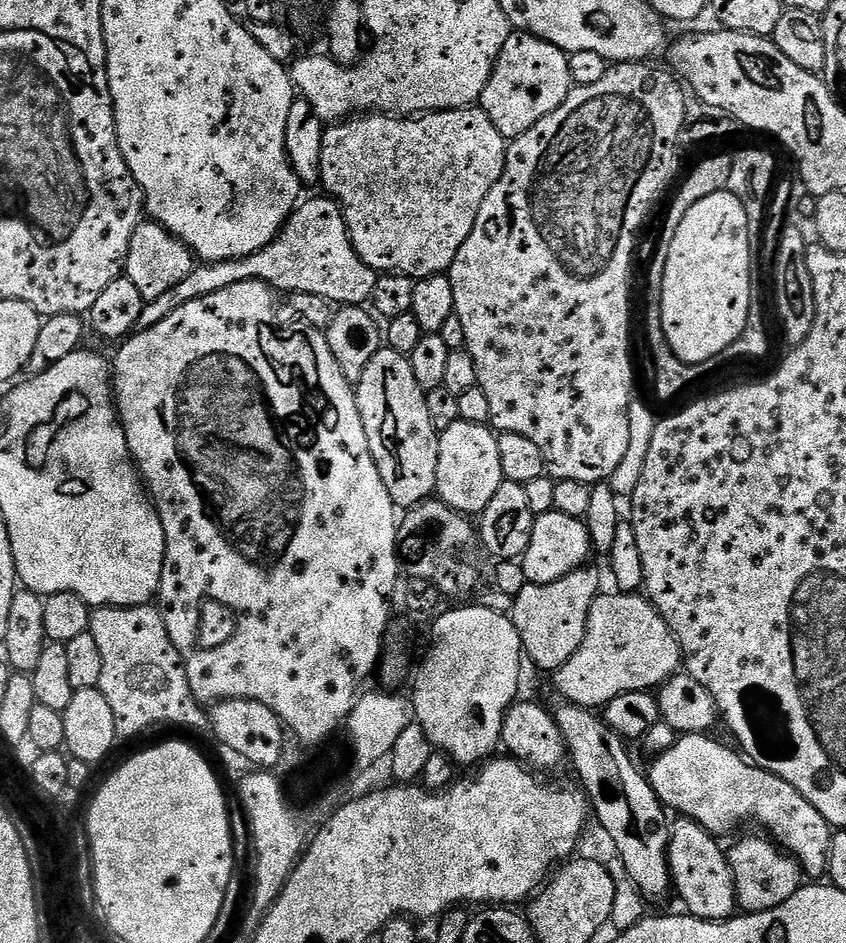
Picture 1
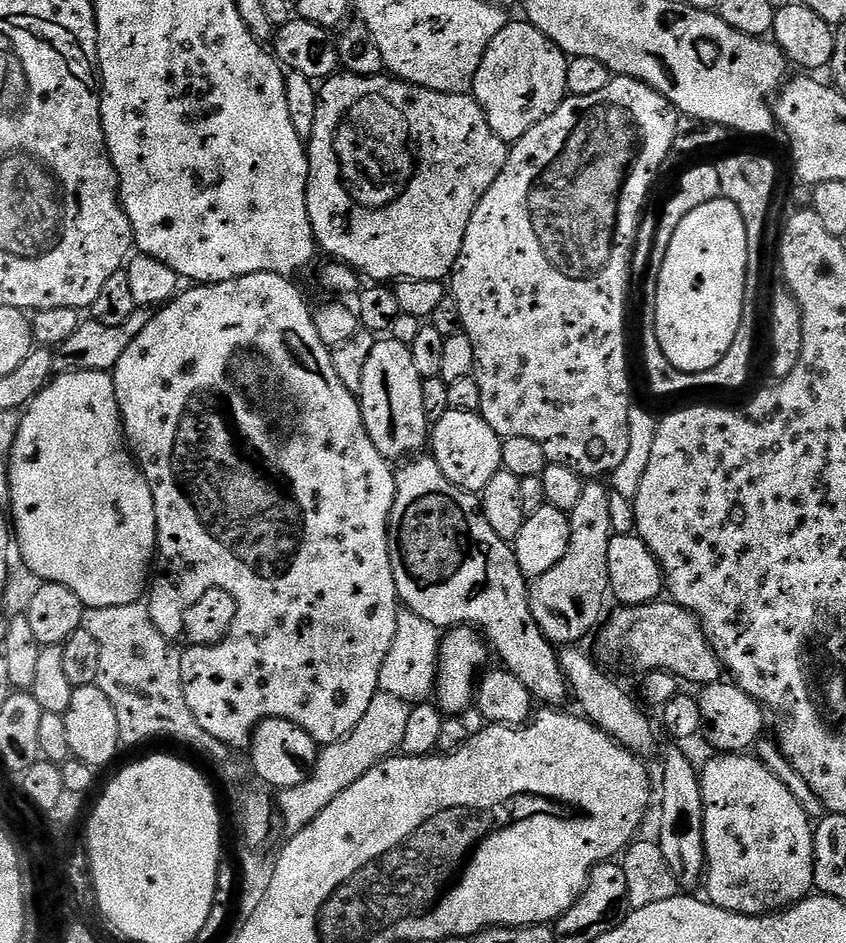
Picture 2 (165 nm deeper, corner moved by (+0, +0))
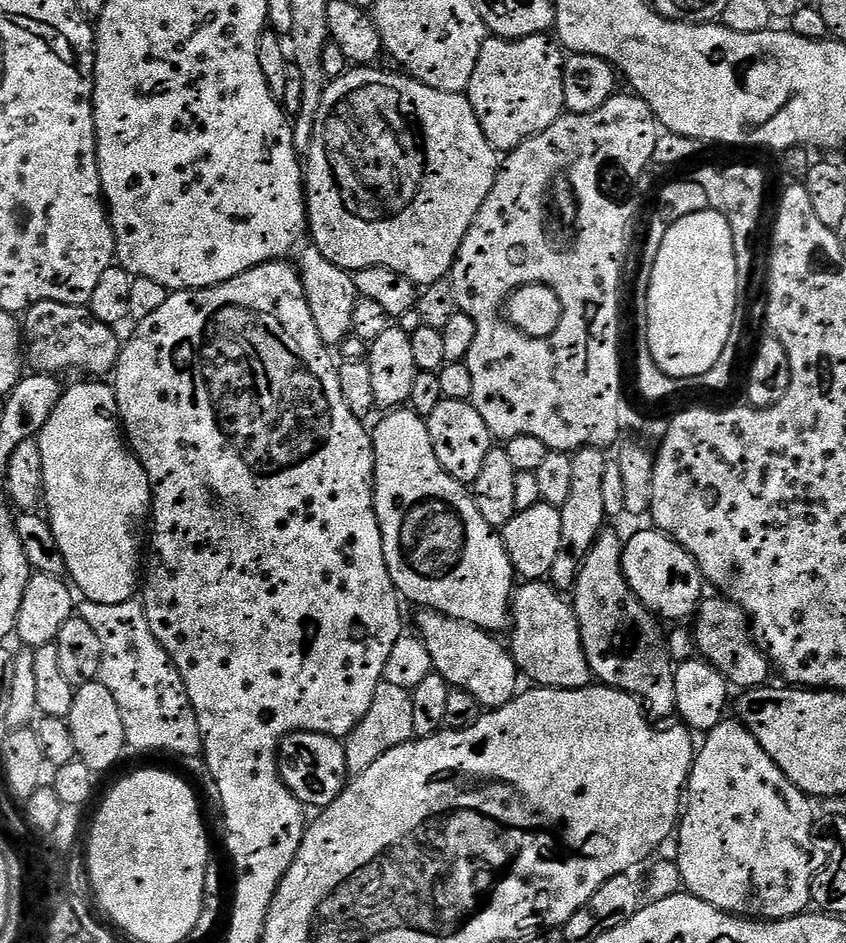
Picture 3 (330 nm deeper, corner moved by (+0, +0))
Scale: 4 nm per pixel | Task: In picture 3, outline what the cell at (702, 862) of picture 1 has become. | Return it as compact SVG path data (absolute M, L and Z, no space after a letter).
M605 530L600 533L600 536L594 542L594 546L588 552L588 557L584 559L584 565L580 567L580 572L576 575L576 582L574 585L574 593L576 597L571 597L570 603L573 608L576 609L576 617L578 618L578 626L580 627L580 633L582 634L582 644L584 646L584 653L588 659L588 664L592 667L592 675L597 681L603 682L608 685L609 688L617 688L623 692L628 692L631 696L636 697L641 701L646 709L647 715L651 717L653 721L664 722L667 716L670 718L676 716L676 699L674 698L674 674L676 669L674 667L674 659L672 660L673 653L669 649L669 637L666 632L660 629L661 621L657 619L654 613L647 608L635 596L634 590L627 584L627 579L623 574L623 558L621 556L622 540L615 536L611 530Z

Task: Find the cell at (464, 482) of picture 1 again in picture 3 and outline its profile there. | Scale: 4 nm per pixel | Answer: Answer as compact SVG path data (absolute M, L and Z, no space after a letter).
M441 399L426 419L434 454L444 471L461 484L471 486L482 474L482 466L486 466L486 458L494 447L492 431L482 422L482 414L469 401Z

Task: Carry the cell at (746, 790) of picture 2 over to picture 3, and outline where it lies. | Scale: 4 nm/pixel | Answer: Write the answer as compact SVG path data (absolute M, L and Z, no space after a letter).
M725 718L720 721L714 730L710 730L703 737L696 753L696 761L692 763L692 769L688 775L688 787L686 789L686 803L682 808L682 815L678 821L678 837L674 859L680 867L680 882L686 889L687 895L697 896L702 902L714 906L723 912L729 912L731 916L751 918L753 920L785 920L791 916L803 916L809 911L812 904L812 884L816 881L816 875L826 863L825 853L816 849L816 840L812 837L812 804L813 801L804 795L801 788L762 750L758 738L750 734L747 724L739 719Z

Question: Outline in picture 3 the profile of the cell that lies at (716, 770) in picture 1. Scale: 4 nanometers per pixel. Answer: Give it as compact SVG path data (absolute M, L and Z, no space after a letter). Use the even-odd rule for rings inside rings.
M524 582L512 598L512 644L517 668L542 688L586 688L593 683L592 667L584 653L576 609L548 582ZM521 587L521 588L520 588Z

